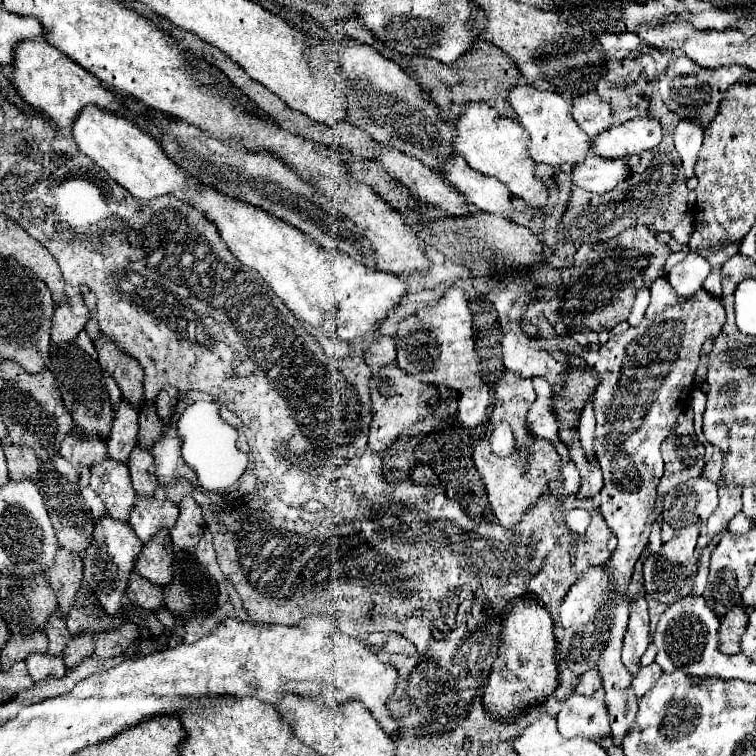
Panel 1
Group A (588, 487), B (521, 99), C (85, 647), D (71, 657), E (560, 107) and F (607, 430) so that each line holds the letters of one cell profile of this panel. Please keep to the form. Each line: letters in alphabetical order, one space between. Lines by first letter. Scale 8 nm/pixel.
A
B E
C D
F

